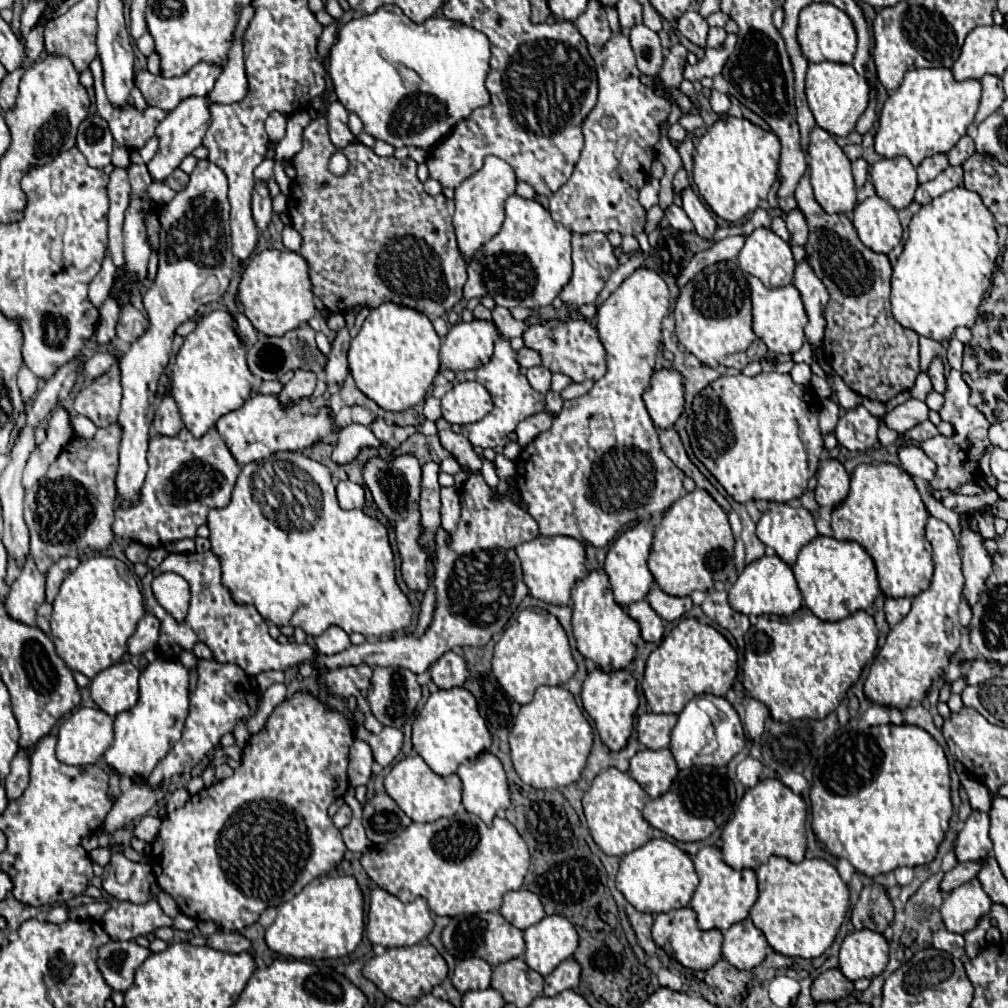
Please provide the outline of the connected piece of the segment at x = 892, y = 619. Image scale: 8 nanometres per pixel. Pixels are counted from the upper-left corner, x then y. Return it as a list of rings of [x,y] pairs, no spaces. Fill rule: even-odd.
[[[886,598],[884,612],[886,612],[886,620],[890,628],[894,628],[894,624],[898,624],[898,620],[902,620],[910,612],[910,600],[908,598]]]

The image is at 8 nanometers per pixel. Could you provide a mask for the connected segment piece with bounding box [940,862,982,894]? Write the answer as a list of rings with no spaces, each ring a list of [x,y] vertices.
[[[966,862],[966,864],[954,866],[950,872],[944,874],[944,878],[942,878],[942,882],[940,882],[940,890],[942,890],[944,894],[948,894],[948,892],[956,890],[958,886],[962,886],[964,882],[972,880],[972,878],[978,874],[980,864],[982,864],[982,862]]]

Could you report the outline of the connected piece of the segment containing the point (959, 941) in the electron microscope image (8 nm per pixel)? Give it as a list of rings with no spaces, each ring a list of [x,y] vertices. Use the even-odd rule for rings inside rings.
[[[938,930],[932,936],[932,946],[938,950],[944,950],[956,958],[964,956],[964,938],[960,934],[948,932],[948,930]]]

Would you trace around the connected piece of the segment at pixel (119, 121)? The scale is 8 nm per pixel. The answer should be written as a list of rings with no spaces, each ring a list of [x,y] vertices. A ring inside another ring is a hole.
[[[96,58],[92,64],[92,74],[94,74],[94,90],[96,90],[96,108],[98,114],[108,122],[110,132],[114,136],[114,142],[120,148],[136,150],[142,148],[156,132],[156,126],[160,120],[168,114],[162,108],[156,106],[146,106],[146,110],[136,110],[134,102],[124,104],[122,108],[114,108],[110,100],[106,100],[106,90],[102,84],[102,64]]]

